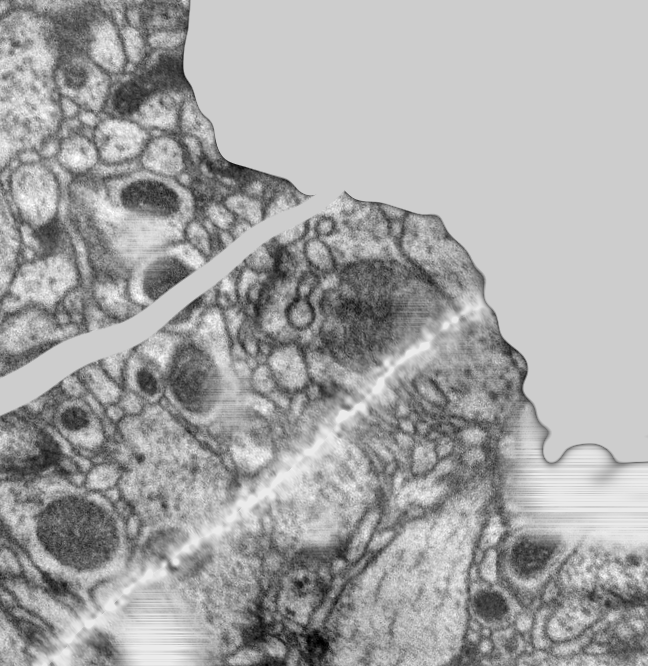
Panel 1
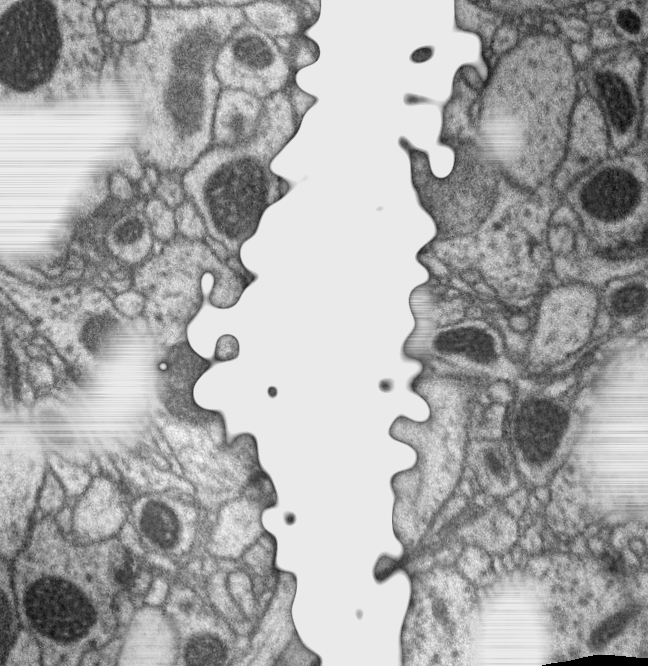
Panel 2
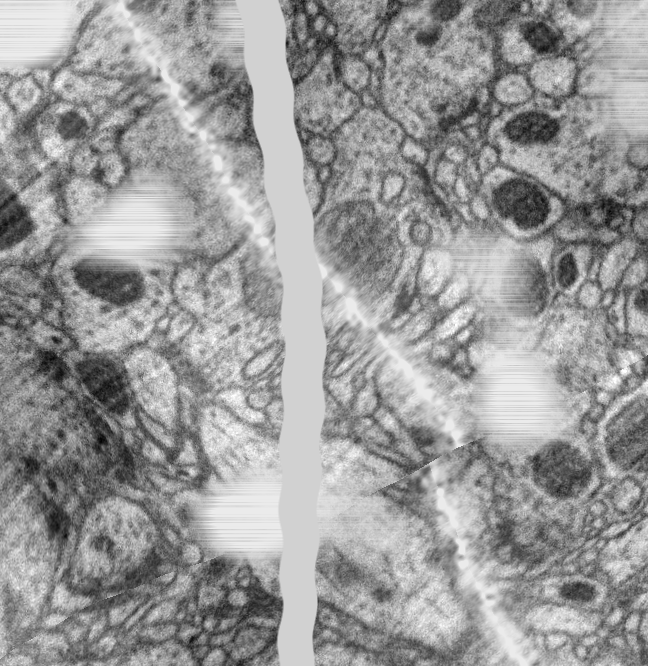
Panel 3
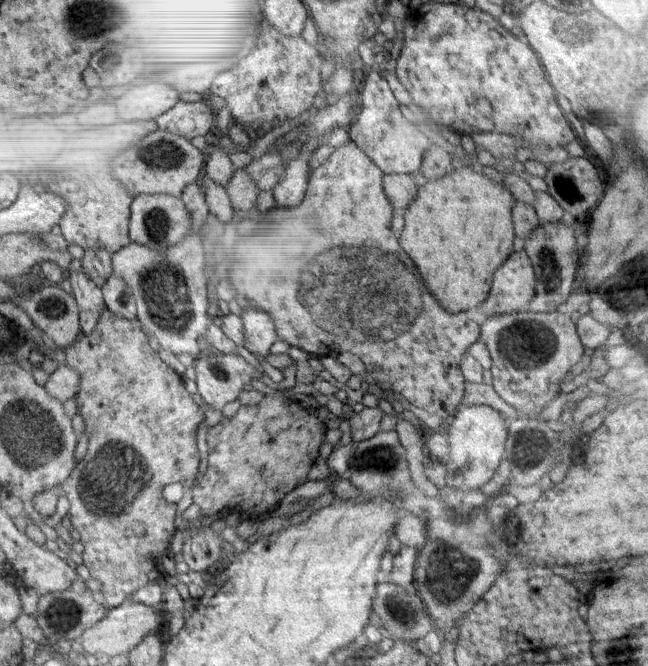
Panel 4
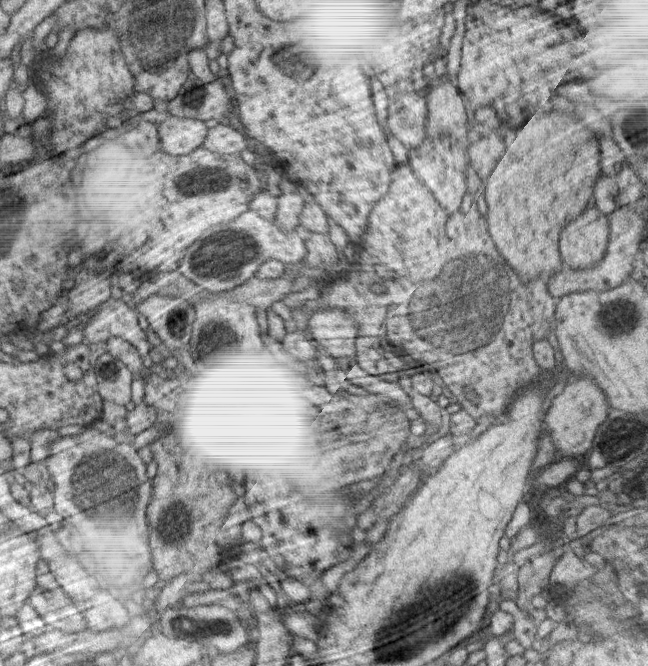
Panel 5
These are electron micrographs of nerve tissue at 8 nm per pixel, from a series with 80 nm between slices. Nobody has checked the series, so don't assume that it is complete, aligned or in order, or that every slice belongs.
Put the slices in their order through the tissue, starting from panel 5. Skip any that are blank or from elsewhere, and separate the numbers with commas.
5, 3, 1, 4, 2

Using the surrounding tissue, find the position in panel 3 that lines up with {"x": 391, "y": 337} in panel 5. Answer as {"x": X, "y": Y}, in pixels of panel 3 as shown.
{"x": 410, "y": 285}

